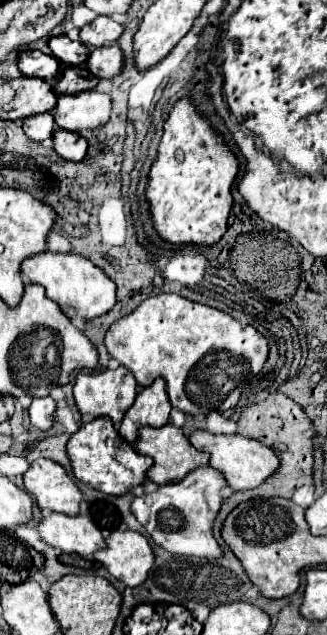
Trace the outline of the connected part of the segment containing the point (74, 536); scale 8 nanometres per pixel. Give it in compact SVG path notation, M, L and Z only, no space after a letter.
M51 512L39 522L37 530L49 546L59 548L67 554L78 554L91 559L95 550L105 548L101 530L89 516L65 516Z

